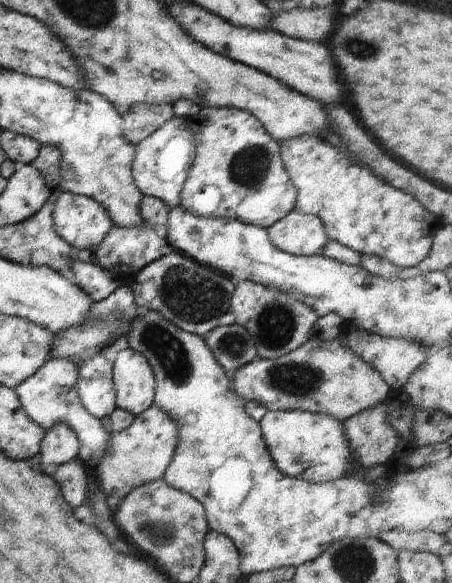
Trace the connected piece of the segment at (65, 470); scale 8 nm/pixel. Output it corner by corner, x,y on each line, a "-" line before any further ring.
83,458
59,465
50,477
58,483
62,497
72,509
80,507
86,501
86,474
84,474

